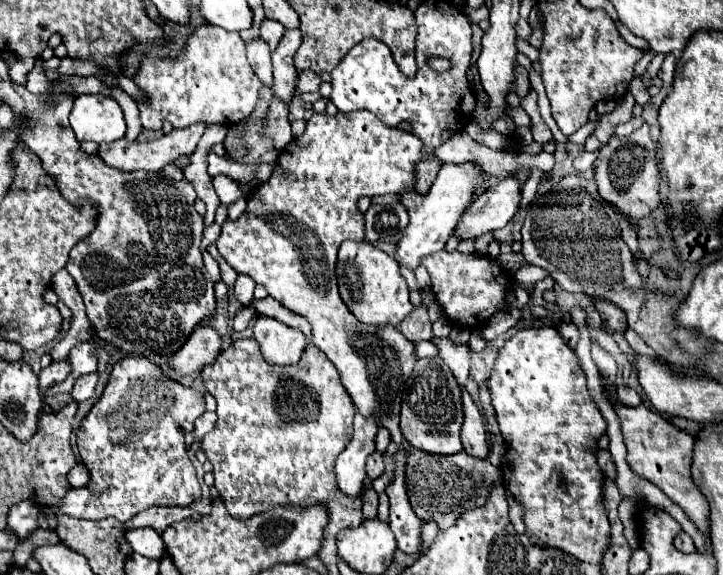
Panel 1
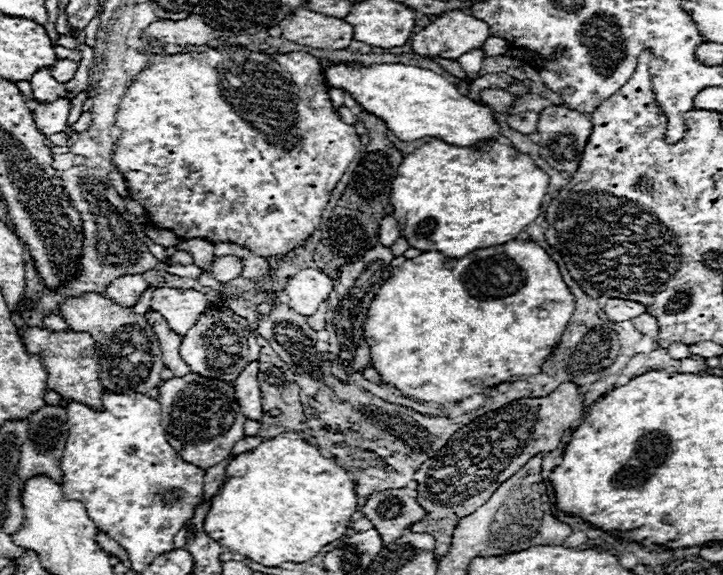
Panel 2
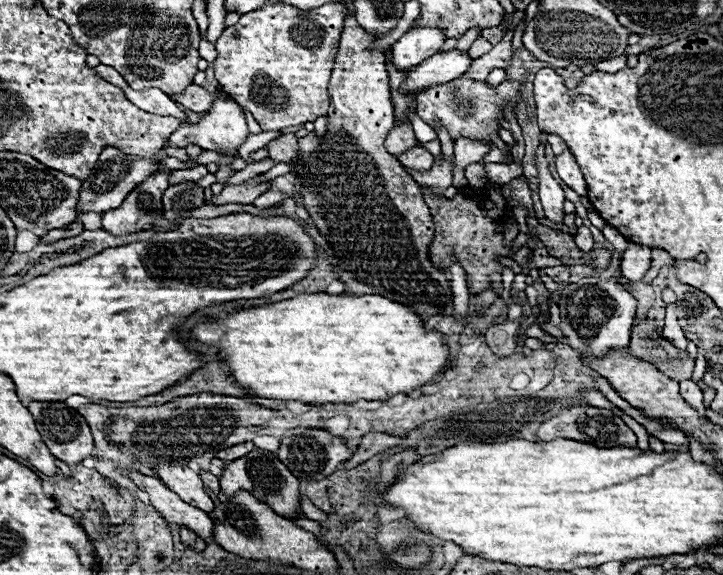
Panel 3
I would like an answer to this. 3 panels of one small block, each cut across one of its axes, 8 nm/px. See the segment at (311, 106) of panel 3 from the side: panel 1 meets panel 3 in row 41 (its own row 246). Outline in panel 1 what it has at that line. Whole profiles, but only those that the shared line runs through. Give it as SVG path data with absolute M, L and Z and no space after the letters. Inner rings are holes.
M356 110L350 114L312 114L306 122L306 130L302 136L294 138L286 150L280 152L274 172L268 182L256 186L248 196L246 212L236 222L226 222L222 226L222 234L216 242L218 252L226 258L226 262L238 272L250 276L256 284L262 284L272 298L282 302L288 310L302 314L312 324L312 344L318 346L328 360L336 366L340 374L340 382L350 394L356 410L360 414L378 414L378 426L390 430L390 440L398 446L404 444L404 436L398 426L400 416L400 396L406 386L406 380L412 374L416 356L412 350L412 342L400 334L398 326L384 326L374 328L360 324L344 302L338 296L338 282L336 282L336 254L338 246L344 240L364 240L364 214L358 210L356 202L360 196L378 196L378 194L400 194L406 190L416 190L416 164L428 156L440 158L440 162L478 162L494 180L506 178L516 174L516 170L542 170L548 174L554 166L554 156L548 152L528 154L520 152L518 156L510 152L496 152L484 144L474 142L464 130L452 134L442 146L434 148L434 152L426 152L422 140L400 128L386 126L376 118L376 114L368 110Z

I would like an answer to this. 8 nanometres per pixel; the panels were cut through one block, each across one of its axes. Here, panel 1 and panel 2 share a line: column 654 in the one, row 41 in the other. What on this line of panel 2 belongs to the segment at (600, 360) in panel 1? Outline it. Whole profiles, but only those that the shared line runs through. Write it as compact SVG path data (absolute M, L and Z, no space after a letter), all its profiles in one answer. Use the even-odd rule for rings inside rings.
M446 12L412 38L412 50L422 56L456 60L470 50L480 50L490 38L490 26L464 12Z

